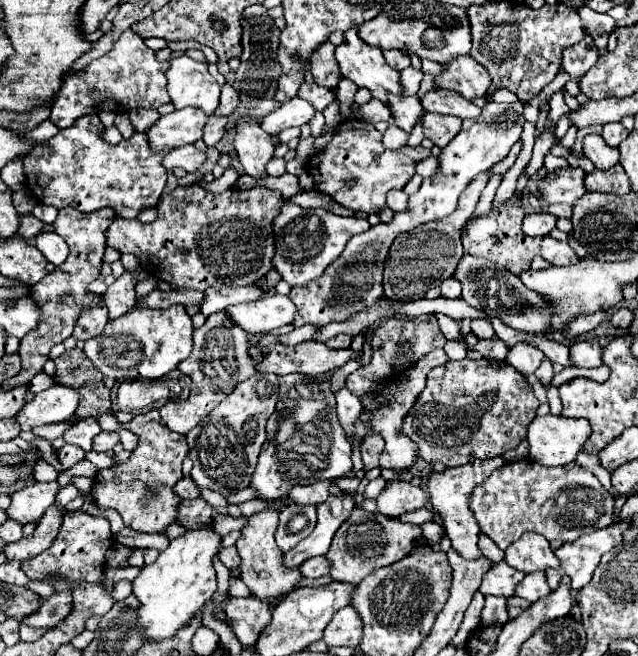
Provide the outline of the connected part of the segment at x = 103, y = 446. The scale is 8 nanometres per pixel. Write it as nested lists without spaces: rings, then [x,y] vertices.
[[[101,431],[93,439],[93,451],[113,451],[115,445],[119,445],[119,435],[111,431]]]

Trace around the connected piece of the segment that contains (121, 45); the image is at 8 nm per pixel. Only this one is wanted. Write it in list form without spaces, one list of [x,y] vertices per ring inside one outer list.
[[[127,29],[113,45],[109,53],[103,57],[91,61],[85,69],[73,73],[71,77],[65,77],[55,103],[51,107],[49,121],[55,123],[59,129],[67,129],[75,125],[79,117],[91,115],[91,113],[119,113],[127,105],[129,109],[159,109],[163,103],[169,103],[167,93],[167,61],[159,61],[155,57],[155,51],[149,49],[139,35],[135,35],[131,29]]]

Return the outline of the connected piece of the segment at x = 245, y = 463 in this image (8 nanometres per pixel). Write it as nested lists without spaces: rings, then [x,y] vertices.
[[[255,373],[255,377],[239,383],[197,427],[187,433],[189,459],[193,461],[191,479],[199,487],[213,489],[227,497],[249,485],[261,445],[265,443],[265,423],[275,411],[277,395],[279,377]]]

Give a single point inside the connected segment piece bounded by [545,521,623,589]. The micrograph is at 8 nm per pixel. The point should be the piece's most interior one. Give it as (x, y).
(578, 559)

